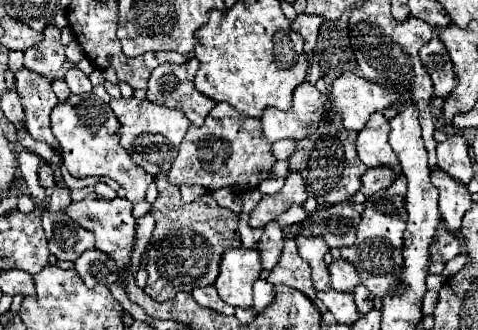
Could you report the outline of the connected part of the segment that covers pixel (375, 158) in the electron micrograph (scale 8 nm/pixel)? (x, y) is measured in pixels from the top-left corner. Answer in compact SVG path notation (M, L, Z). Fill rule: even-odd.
M386 107L382 111L376 111L366 127L362 131L358 131L358 139L356 139L356 149L358 149L358 157L366 167L378 167L378 165L388 165L394 169L396 175L400 175L398 171L398 159L394 159L394 151L388 143L388 131L390 125L388 121L396 115L394 107Z

